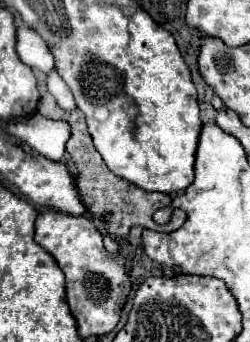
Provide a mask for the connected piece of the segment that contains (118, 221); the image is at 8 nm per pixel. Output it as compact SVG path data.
M46 92L46 94L40 98L40 102L38 102L38 112L44 114L46 118L60 118L60 120L70 122L70 126L72 126L72 136L70 136L70 140L68 140L68 144L66 144L66 152L72 156L72 162L76 164L76 168L78 168L78 172L80 172L80 174L76 176L78 192L80 192L80 196L82 196L84 206L86 206L90 212L98 214L98 216L106 222L106 232L108 232L110 236L126 238L132 226L142 226L142 228L154 230L154 232L174 232L174 230L178 230L178 228L186 222L184 210L176 208L176 210L172 212L170 224L166 224L166 226L154 224L154 220L152 220L154 210L170 206L170 196L168 196L168 194L162 194L162 192L146 192L146 190L140 190L138 186L134 186L134 184L126 182L124 178L112 174L112 172L108 170L108 166L104 166L104 160L100 158L98 150L92 146L92 136L88 134L88 126L86 126L86 122L84 122L84 114L82 114L78 108L72 110L72 112L66 112L66 110L62 110L62 108L58 106L56 98L54 98L50 92Z

